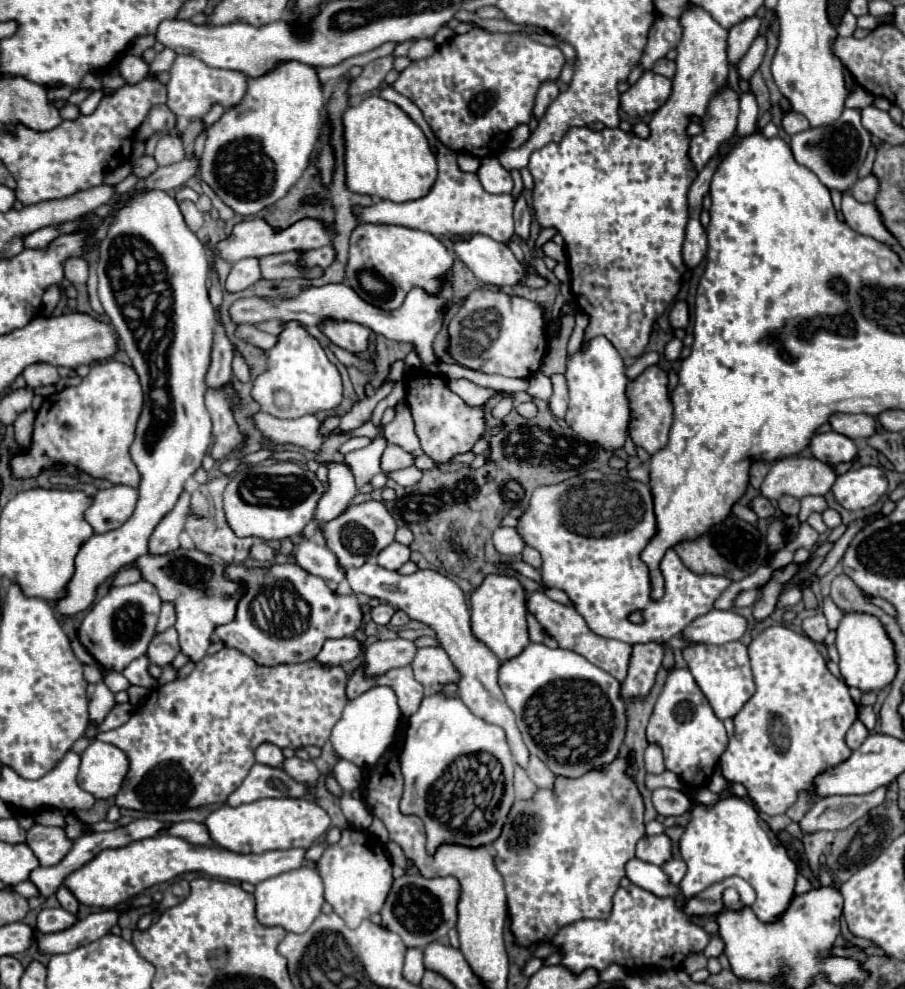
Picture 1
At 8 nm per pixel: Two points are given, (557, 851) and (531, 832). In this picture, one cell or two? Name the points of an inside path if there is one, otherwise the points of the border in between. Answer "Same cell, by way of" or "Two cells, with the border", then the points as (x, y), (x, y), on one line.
Same cell, by way of (542, 842)

